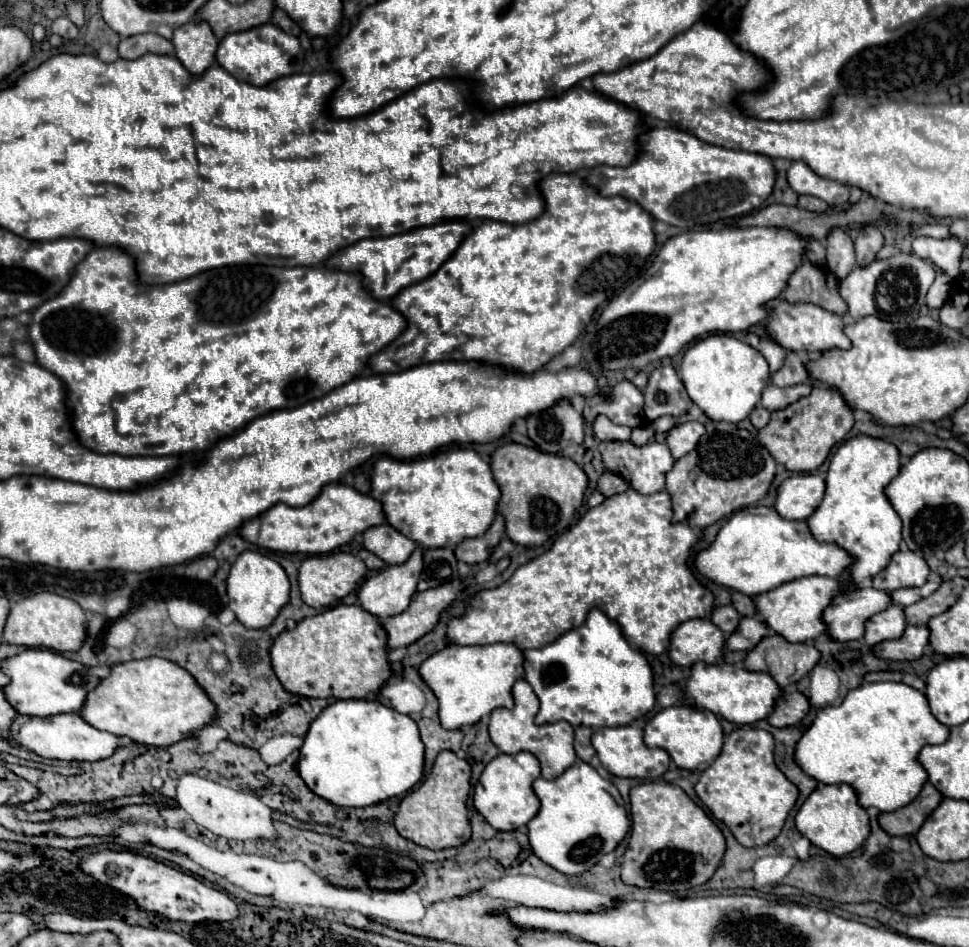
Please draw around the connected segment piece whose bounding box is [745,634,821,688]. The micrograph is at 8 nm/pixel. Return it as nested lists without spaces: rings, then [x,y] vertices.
[[[773,634],[763,638],[745,658],[745,668],[751,672],[767,672],[785,688],[799,682],[819,662],[819,650],[809,644],[793,644],[783,636]]]

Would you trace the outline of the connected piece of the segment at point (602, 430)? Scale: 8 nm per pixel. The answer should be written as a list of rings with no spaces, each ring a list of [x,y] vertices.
[[[599,416],[595,420],[593,432],[595,432],[595,438],[599,438],[599,440],[629,440],[629,436],[631,436],[631,428],[617,426],[607,416]]]

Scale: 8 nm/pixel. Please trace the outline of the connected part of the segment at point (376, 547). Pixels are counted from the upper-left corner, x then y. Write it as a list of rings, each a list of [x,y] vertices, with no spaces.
[[[381,524],[381,526],[373,526],[373,528],[365,530],[363,538],[365,538],[365,542],[363,542],[365,548],[369,552],[373,552],[375,556],[379,556],[385,564],[407,562],[407,558],[411,556],[411,552],[417,546],[413,540],[409,540],[407,536],[403,536],[389,524]]]

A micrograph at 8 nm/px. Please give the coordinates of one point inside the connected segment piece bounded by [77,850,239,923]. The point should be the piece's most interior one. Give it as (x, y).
(155, 887)

